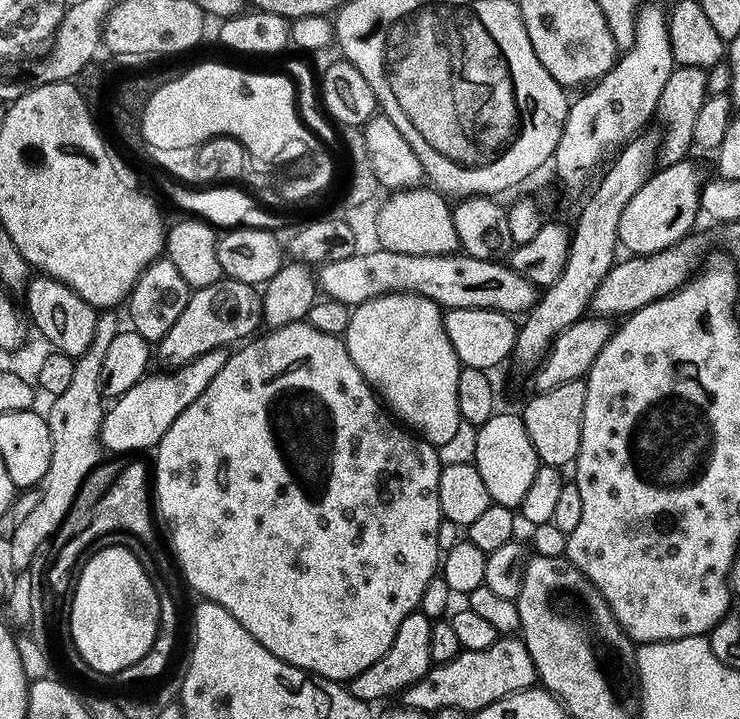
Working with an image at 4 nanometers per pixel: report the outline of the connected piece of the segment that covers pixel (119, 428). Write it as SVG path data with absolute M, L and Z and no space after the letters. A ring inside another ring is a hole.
M215 348L194 358L186 366L157 371L157 376L149 374L134 386L130 386L130 390L126 390L126 394L115 397L111 401L110 407L104 413L104 421L100 427L101 445L107 451L109 448L112 451L109 453L112 454L140 452L143 448L155 449L156 445L160 443L160 439L166 434L166 430L170 430L170 426L174 426L174 418L178 418L178 414L182 414L182 410L186 410L186 406L190 406L190 402L194 402L194 398L198 398L198 394L202 394L202 390L206 390L206 386L210 386L210 382L214 382L214 374L218 374L218 370L222 370L222 366L226 366L229 355L228 348Z

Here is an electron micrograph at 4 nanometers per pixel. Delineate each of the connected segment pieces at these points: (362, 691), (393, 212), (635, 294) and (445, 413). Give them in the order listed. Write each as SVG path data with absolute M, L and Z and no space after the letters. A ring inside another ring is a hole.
M417 610L406 614L402 626L398 626L398 634L394 634L394 642L390 642L390 650L374 662L374 666L362 670L353 680L347 681L348 692L354 698L365 702L372 700L384 700L387 696L399 697L407 688L414 686L434 667L430 658L430 630L432 629L432 620L430 616L424 613L424 610Z
M417 186L405 188L391 193L392 196L380 208L376 216L376 236L380 239L379 247L386 252L398 254L418 254L419 256L446 256L455 253L461 247L458 234L452 221L452 211L449 201L435 187Z
M682 239L660 252L648 255L632 254L627 257L629 260L621 259L613 263L606 278L602 278L602 286L598 286L598 290L592 296L591 311L601 318L627 318L639 308L647 308L654 301L683 288L697 271L696 259L700 256L700 244L692 239Z
M391 292L385 296L379 296L373 300L368 300L365 304L357 304L352 308L350 326L344 331L342 339L345 346L348 348L348 353L354 362L354 366L358 366L358 370L363 374L365 382L374 389L377 397L379 397L413 433L419 434L433 446L448 444L459 434L460 428L462 429L462 421L460 419L460 411L458 410L458 374L460 373L462 365L458 357L456 357L454 346L450 346L450 338L446 334L446 326L444 325L444 312L439 304L434 303L430 298L419 296L413 292Z

